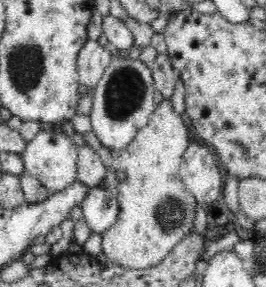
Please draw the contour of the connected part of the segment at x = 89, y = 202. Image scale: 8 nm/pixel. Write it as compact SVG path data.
M95 185L92 187L80 206L83 220L87 222L91 232L98 232L98 234L108 230L119 217L117 200L103 186Z

